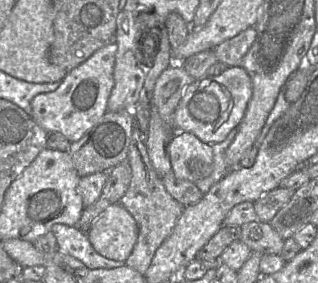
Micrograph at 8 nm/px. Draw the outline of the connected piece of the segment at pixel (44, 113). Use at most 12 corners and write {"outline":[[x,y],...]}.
{"outline":[[117,43],[32,100],[47,132],[80,140],[108,111]]}

